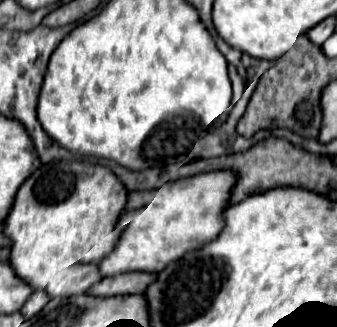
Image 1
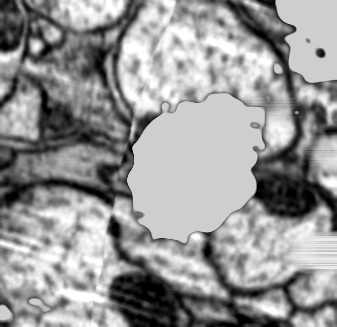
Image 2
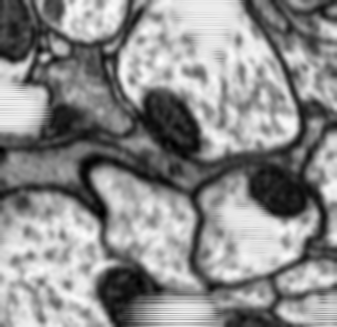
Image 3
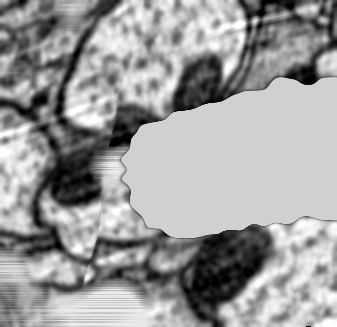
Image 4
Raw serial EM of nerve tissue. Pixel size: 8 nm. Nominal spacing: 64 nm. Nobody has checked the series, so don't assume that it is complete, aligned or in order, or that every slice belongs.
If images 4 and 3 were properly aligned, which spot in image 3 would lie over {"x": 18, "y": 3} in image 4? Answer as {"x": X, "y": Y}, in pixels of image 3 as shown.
{"x": 330, "y": 11}

